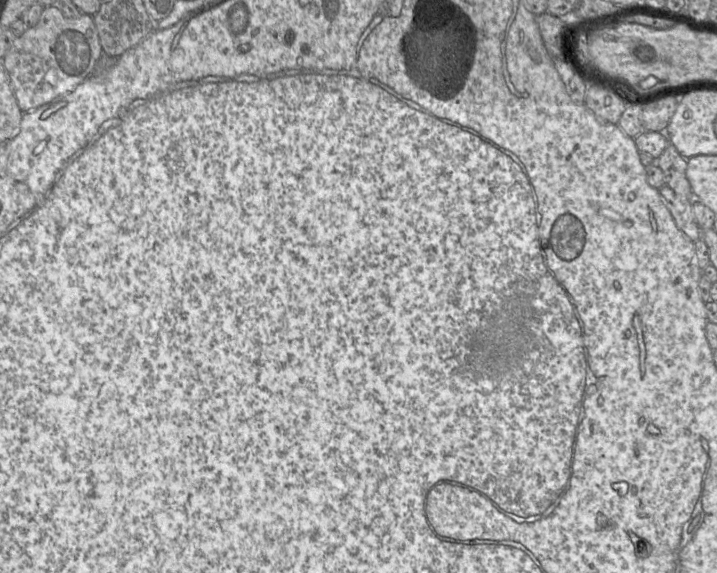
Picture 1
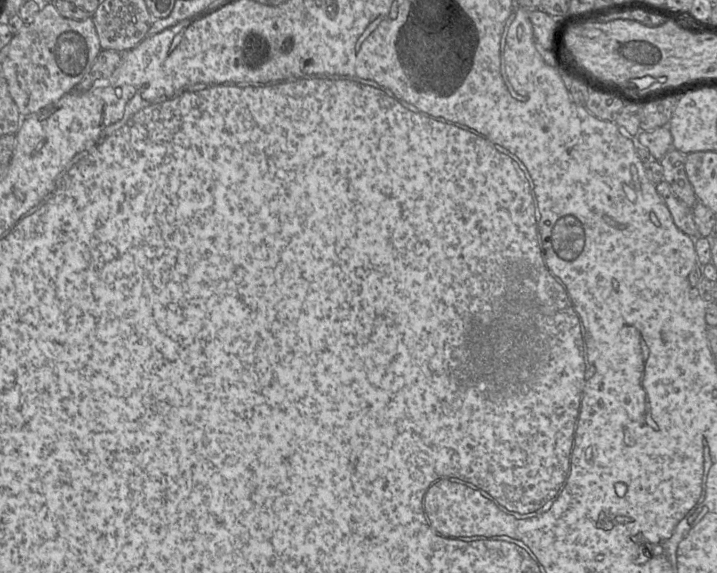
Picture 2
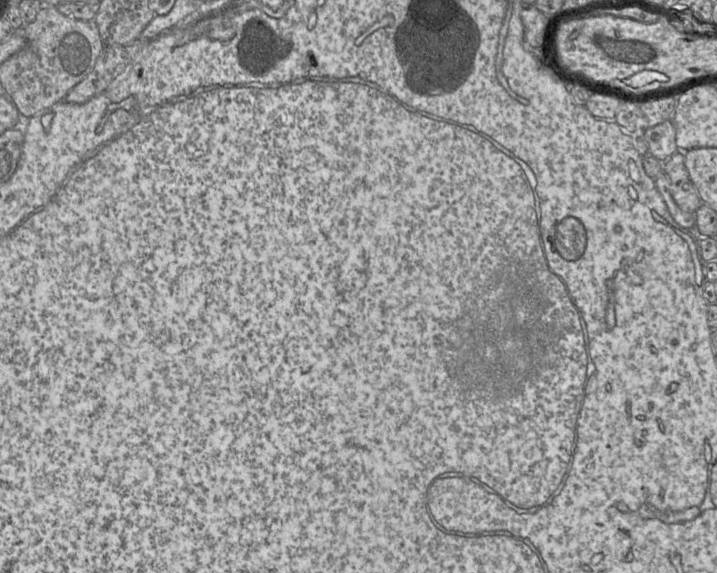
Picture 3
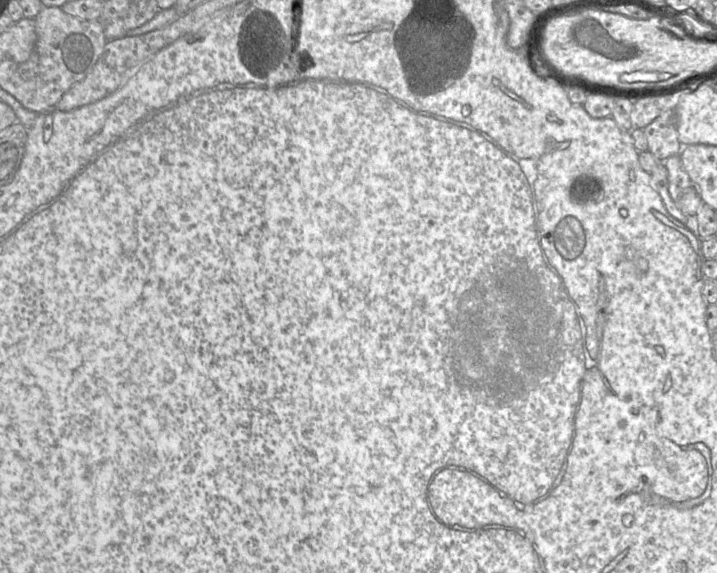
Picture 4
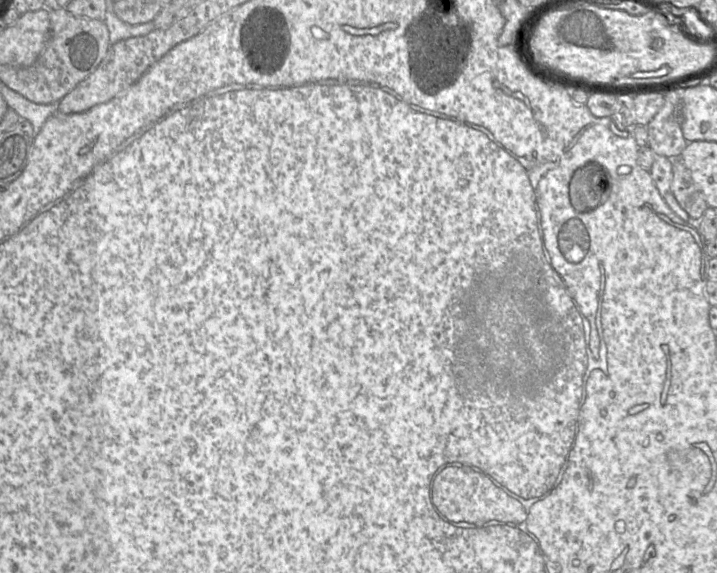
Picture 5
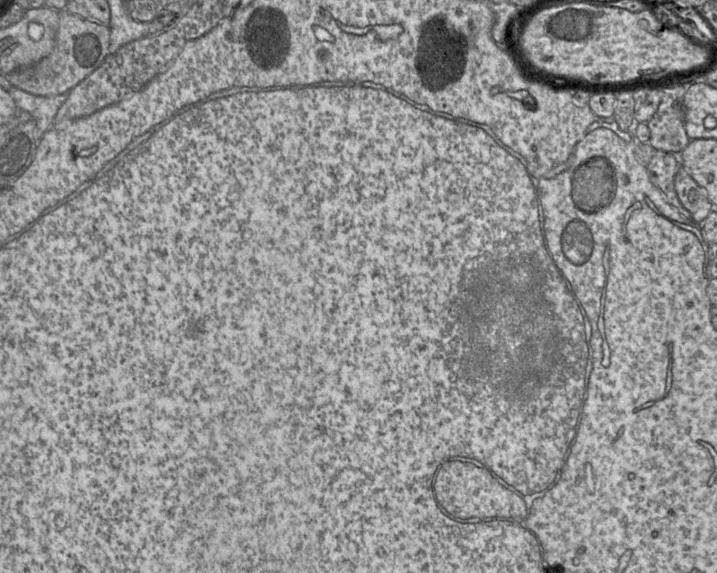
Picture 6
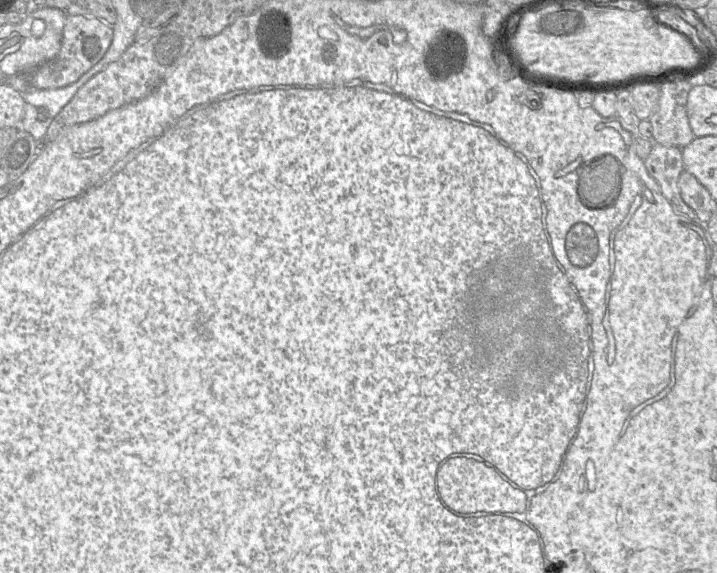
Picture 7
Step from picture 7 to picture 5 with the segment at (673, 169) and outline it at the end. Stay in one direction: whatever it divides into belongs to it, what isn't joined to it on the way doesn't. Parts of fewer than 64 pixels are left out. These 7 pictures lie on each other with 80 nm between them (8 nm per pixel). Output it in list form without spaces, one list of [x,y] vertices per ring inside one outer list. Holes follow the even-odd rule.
[[[656,155],[650,169],[651,178],[668,206],[684,221],[689,221],[689,214],[679,205],[671,190],[673,180],[673,160]]]

